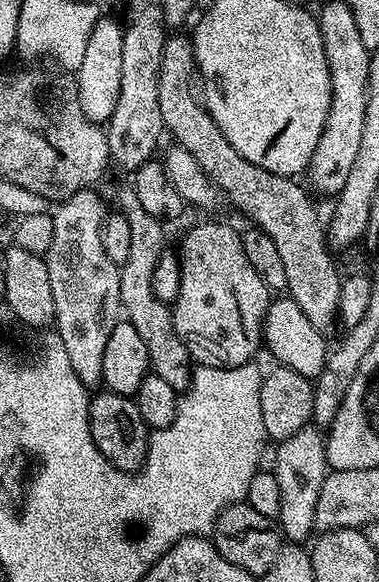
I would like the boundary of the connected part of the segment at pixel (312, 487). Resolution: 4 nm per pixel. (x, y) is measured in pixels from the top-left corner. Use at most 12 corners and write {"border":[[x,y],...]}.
{"border":[[297,429],[276,447],[277,526],[303,545],[329,474],[325,435]]}

